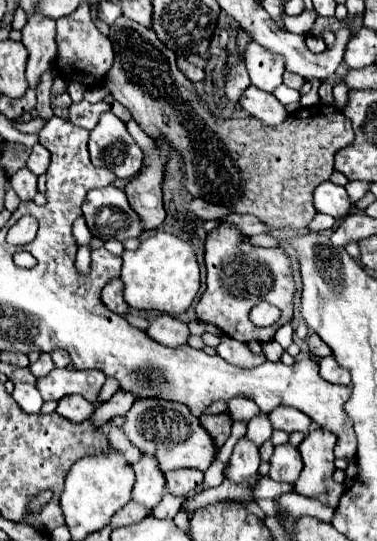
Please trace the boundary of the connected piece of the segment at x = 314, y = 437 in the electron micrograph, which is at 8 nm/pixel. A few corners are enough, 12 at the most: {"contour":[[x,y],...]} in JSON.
{"contour":[[311,431],[299,445],[299,495],[337,507],[333,433]]}

